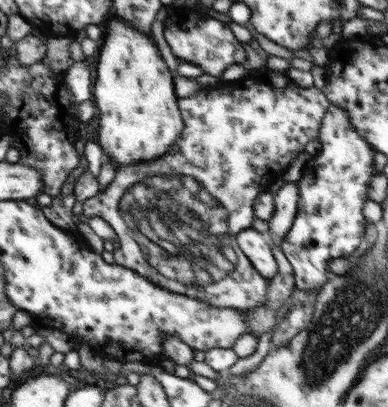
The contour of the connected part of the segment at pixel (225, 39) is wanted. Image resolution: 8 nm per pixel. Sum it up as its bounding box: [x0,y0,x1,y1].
[163,16,247,78]

